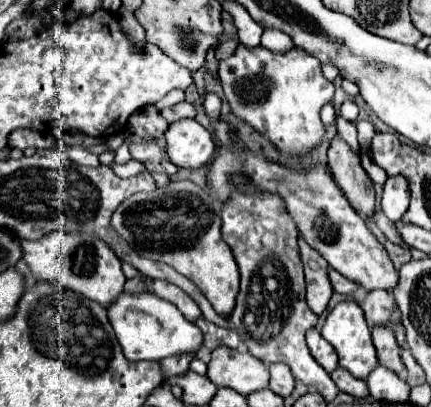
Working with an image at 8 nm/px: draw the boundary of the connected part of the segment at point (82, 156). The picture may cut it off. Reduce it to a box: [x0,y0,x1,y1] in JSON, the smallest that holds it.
[65,147,101,167]

